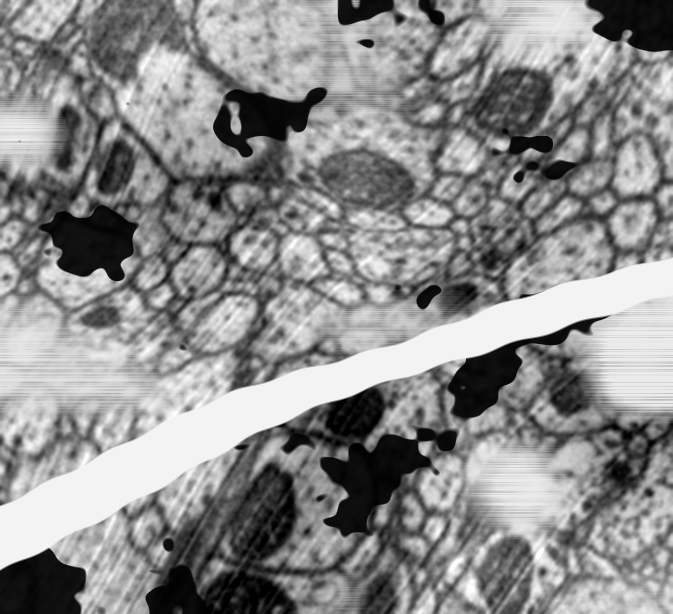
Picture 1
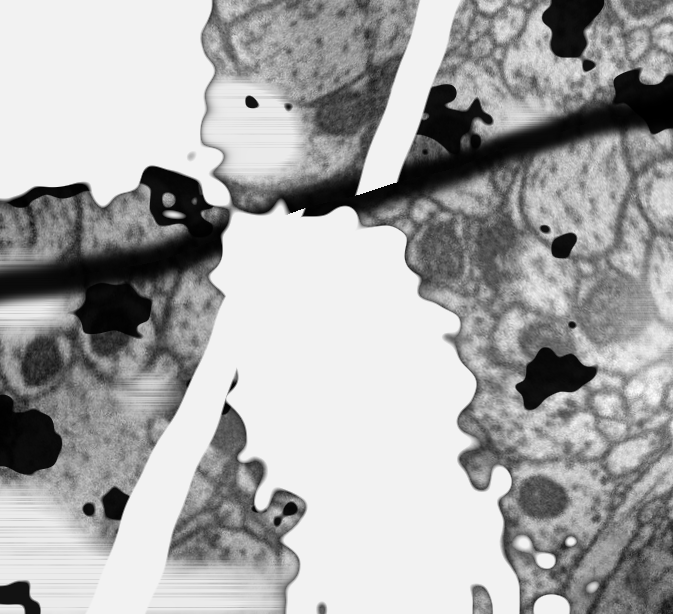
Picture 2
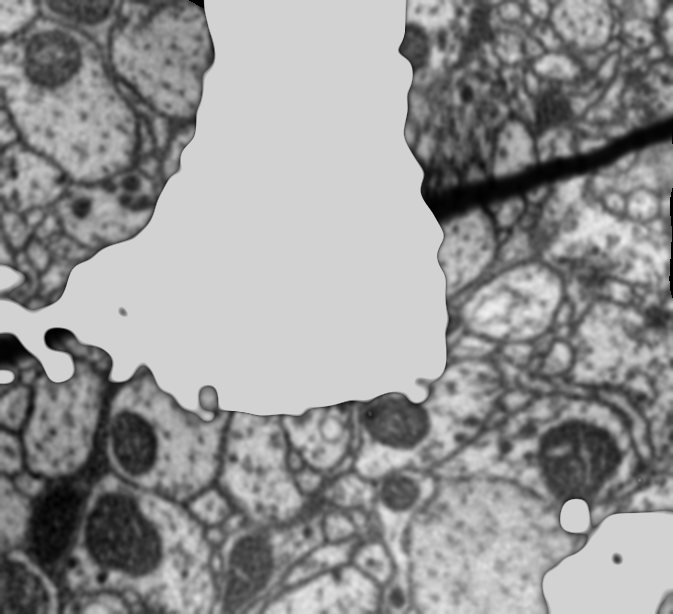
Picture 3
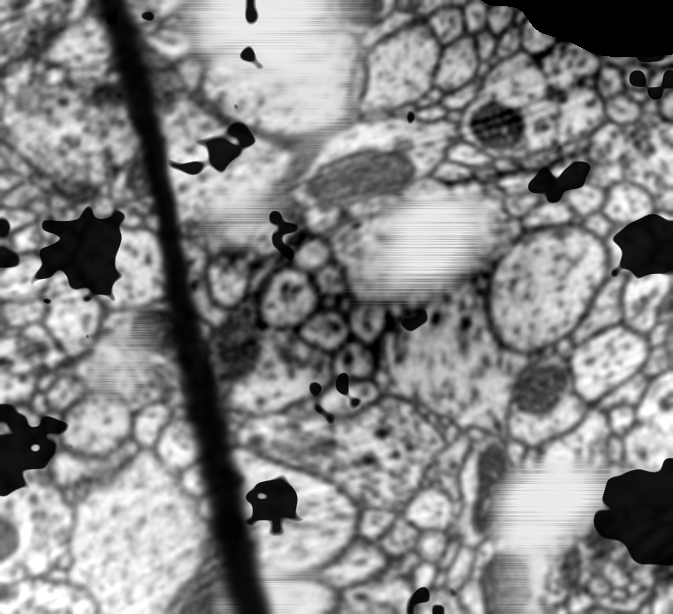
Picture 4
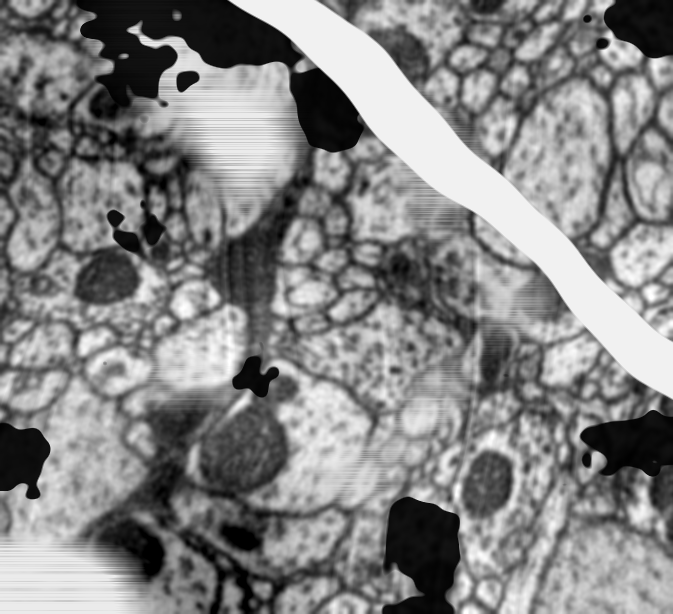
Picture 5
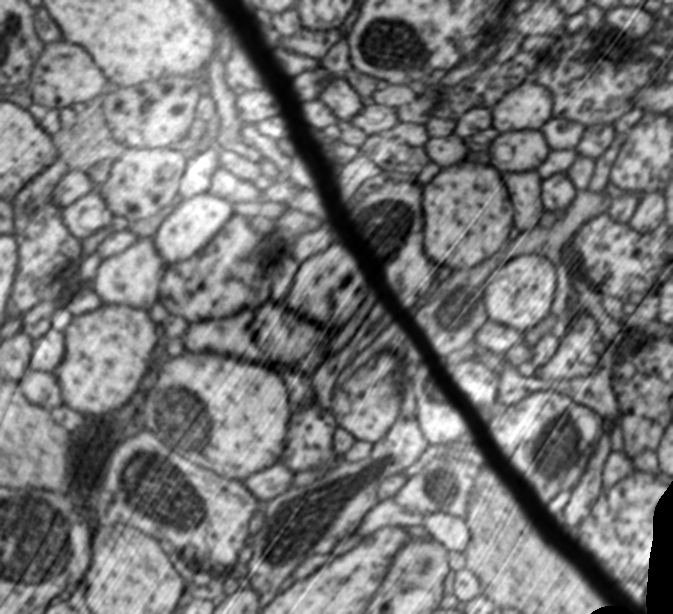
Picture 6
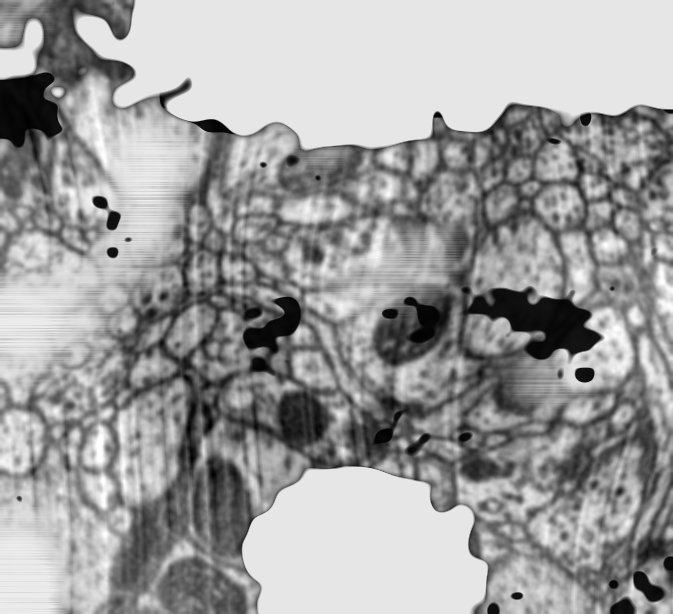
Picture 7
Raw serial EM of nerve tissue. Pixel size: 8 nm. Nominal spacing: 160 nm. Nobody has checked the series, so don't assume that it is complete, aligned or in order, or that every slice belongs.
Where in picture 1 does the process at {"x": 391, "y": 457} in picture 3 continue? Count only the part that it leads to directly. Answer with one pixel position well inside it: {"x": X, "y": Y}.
{"x": 588, "y": 466}

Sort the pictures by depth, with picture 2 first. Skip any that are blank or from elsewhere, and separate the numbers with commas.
2, 5, 4, 1, 7, 6, 3

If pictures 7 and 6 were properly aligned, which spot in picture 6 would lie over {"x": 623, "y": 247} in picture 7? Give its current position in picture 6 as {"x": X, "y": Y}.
{"x": 576, "y": 201}

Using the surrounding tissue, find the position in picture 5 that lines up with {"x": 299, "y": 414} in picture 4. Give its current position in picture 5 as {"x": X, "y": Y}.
{"x": 310, "y": 324}

